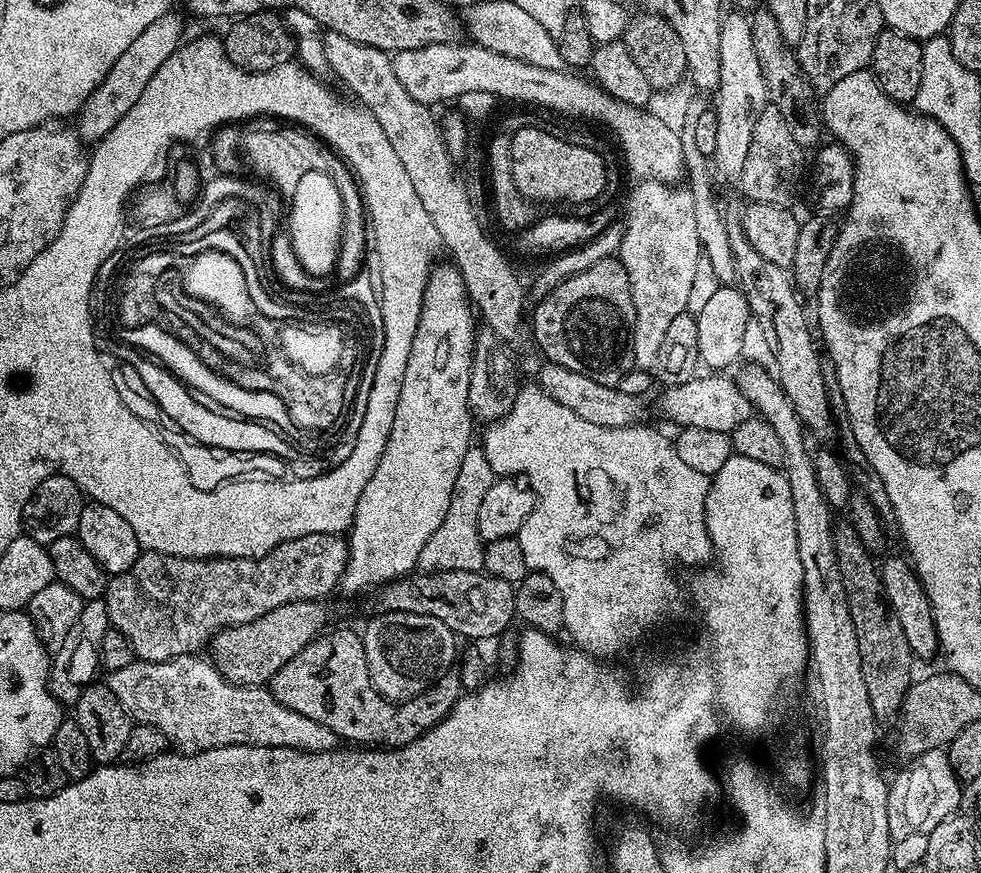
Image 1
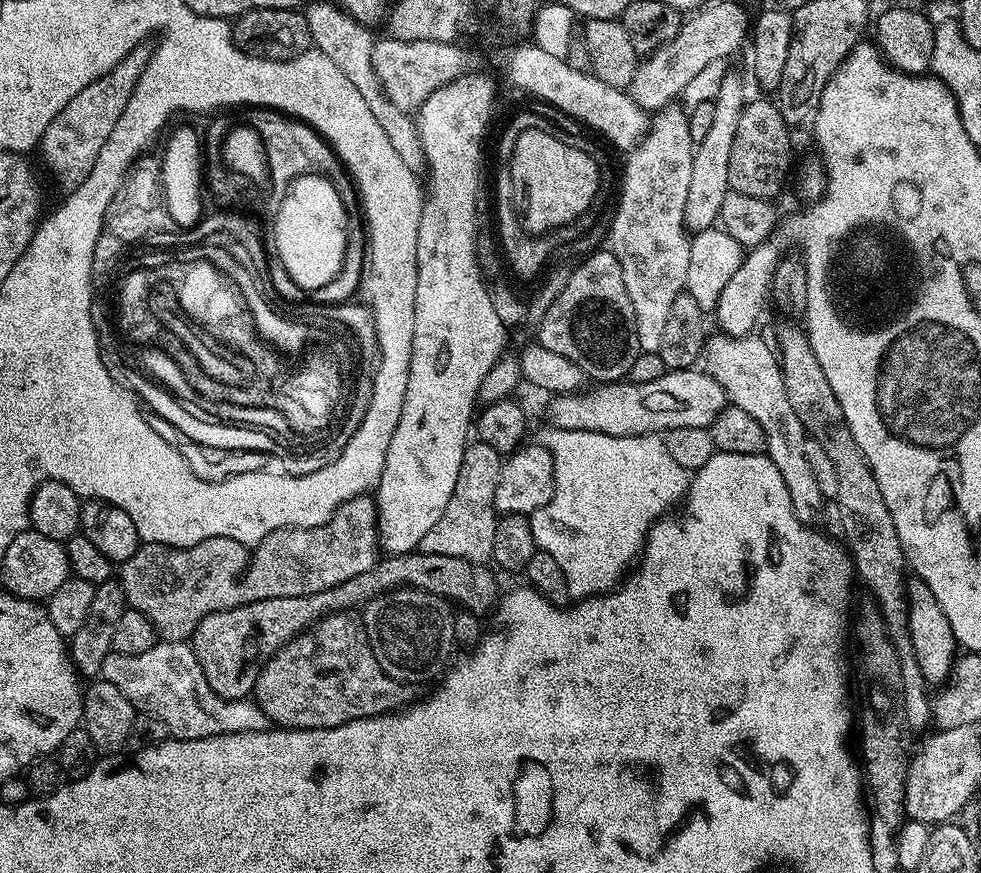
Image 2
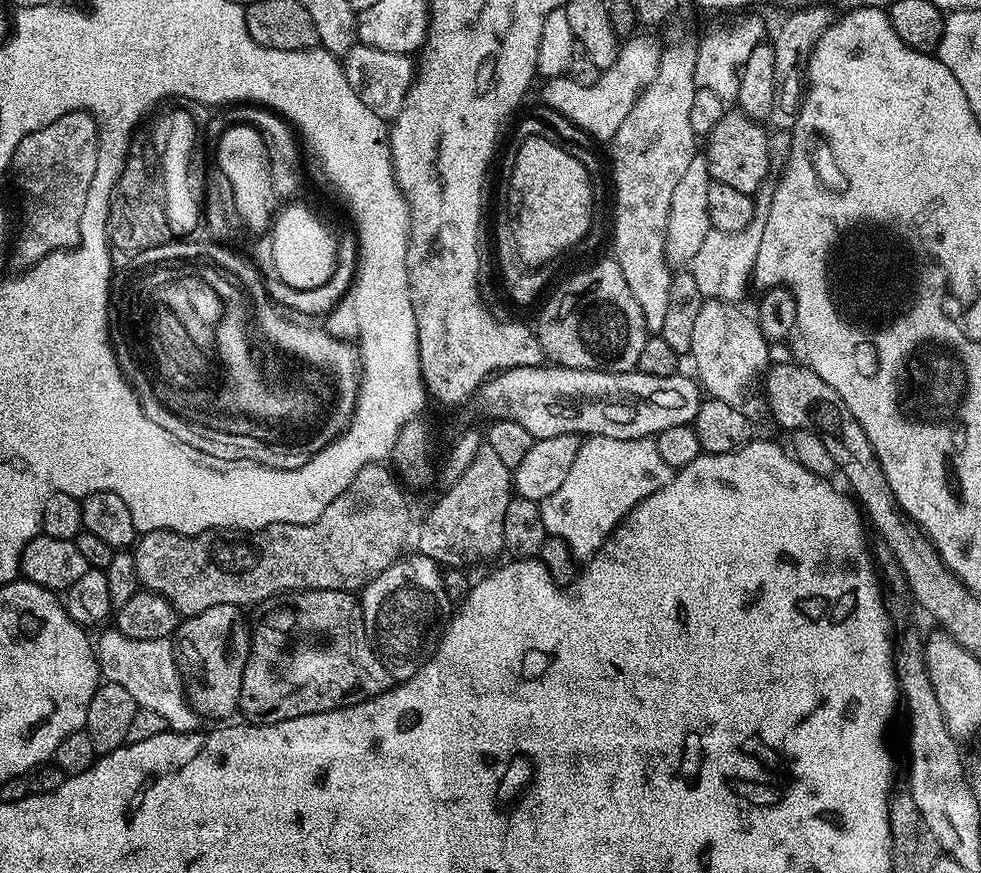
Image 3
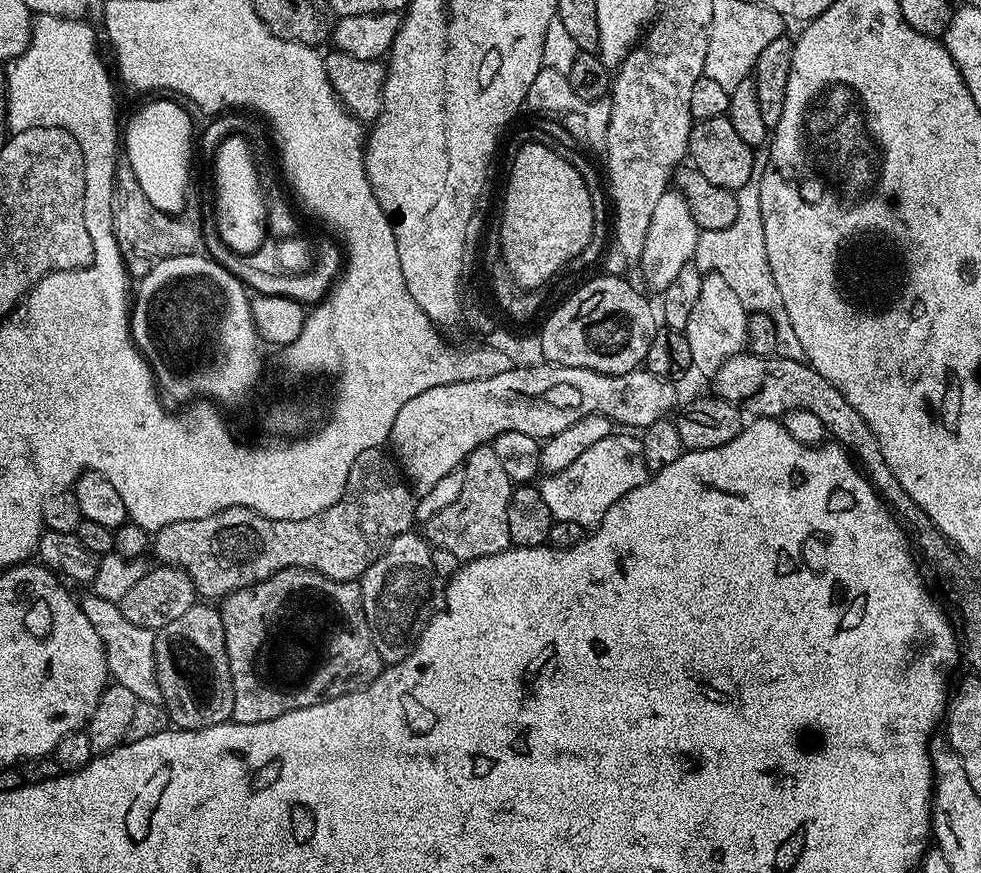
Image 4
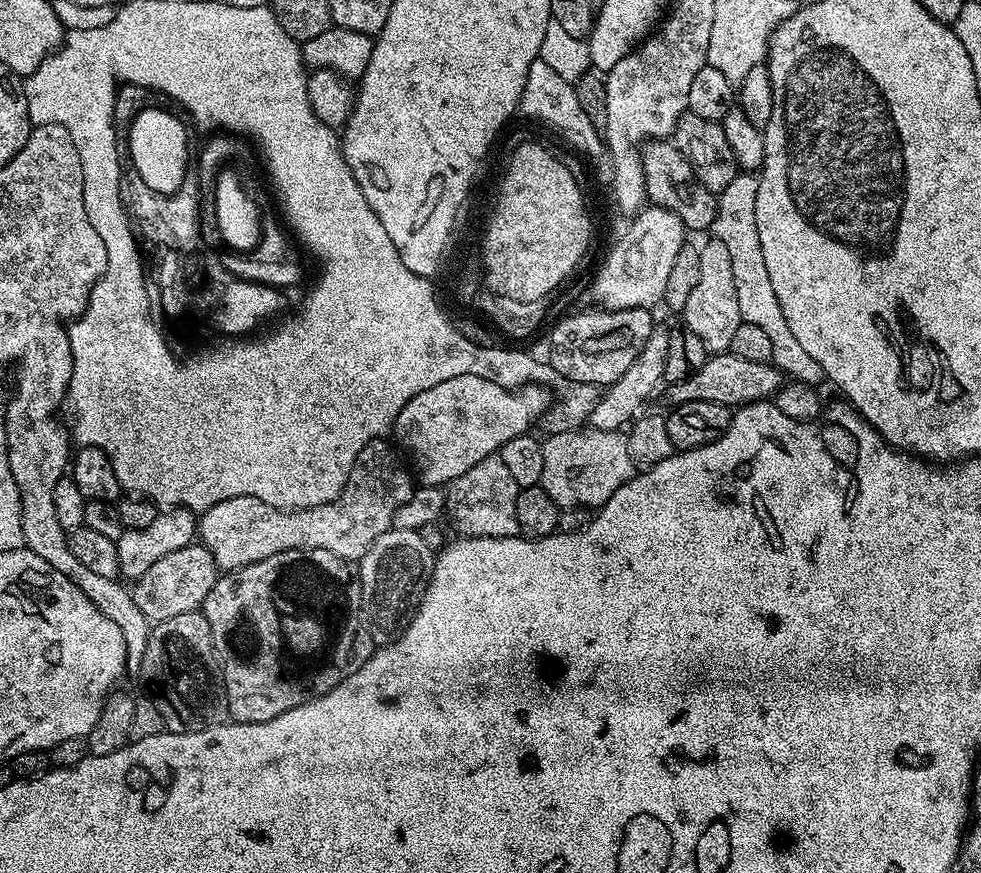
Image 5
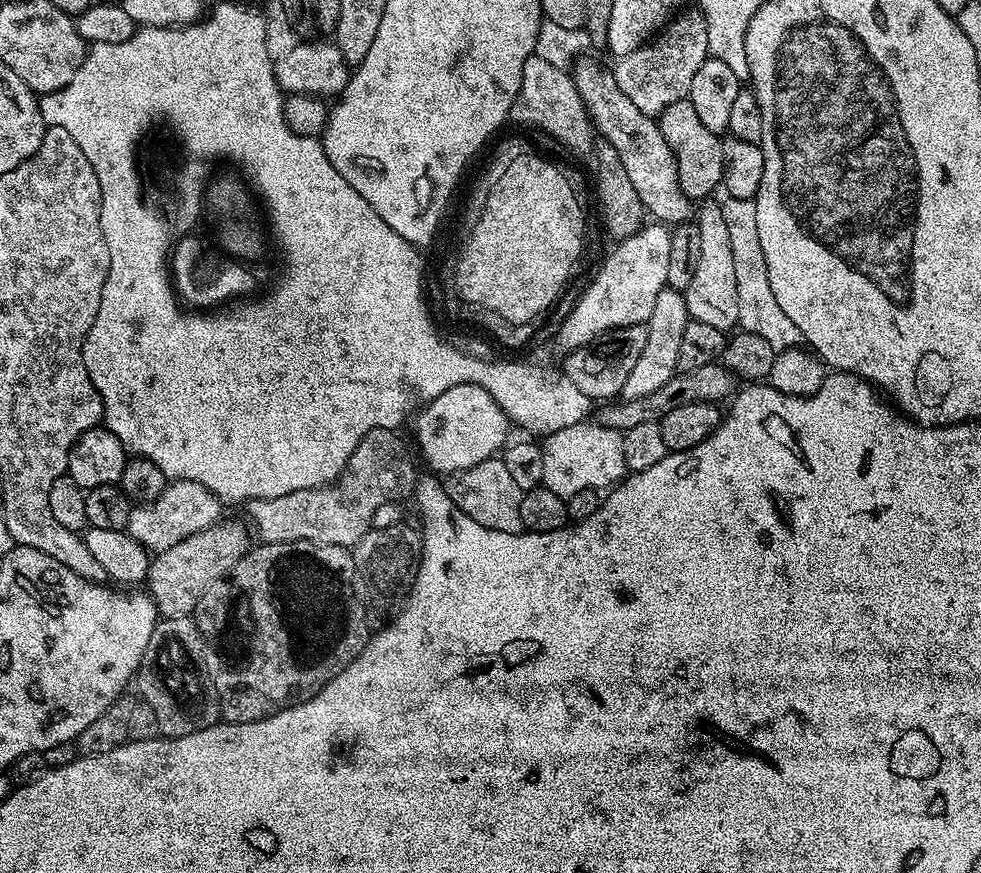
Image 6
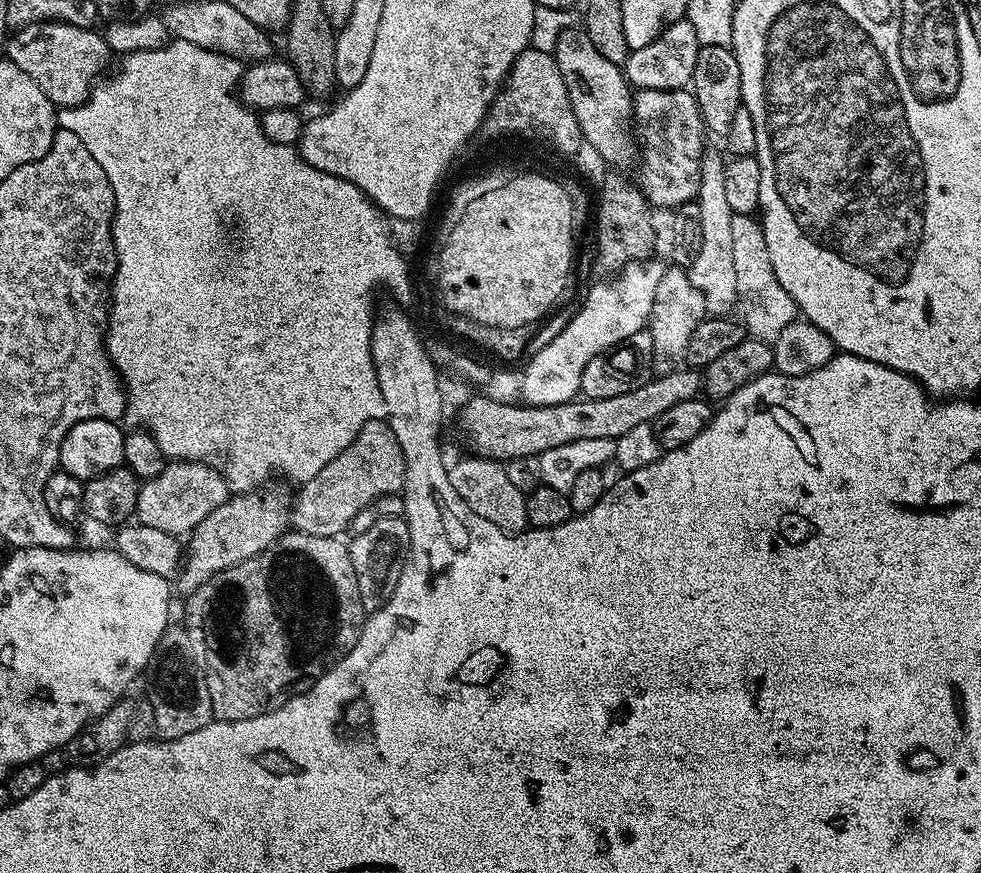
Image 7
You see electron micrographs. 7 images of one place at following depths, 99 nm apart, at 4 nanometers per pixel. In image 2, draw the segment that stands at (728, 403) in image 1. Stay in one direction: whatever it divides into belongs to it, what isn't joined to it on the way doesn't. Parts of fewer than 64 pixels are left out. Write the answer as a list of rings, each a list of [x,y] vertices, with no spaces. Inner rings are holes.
[[[668,370],[655,382],[600,382],[578,392],[551,397],[547,423],[562,430],[590,430],[611,436],[651,436],[678,426],[711,429],[728,396],[704,370]]]

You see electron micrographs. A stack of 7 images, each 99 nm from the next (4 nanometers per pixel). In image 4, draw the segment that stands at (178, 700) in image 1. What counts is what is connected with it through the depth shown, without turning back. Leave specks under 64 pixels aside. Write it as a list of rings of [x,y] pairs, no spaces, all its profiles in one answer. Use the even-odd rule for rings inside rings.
[[[88,594],[85,600],[79,601],[79,605],[86,614],[86,618],[90,618],[90,626],[94,626],[94,630],[98,630],[98,638],[102,638],[109,677],[115,683],[126,686],[126,690],[130,690],[130,694],[134,694],[137,700],[161,703],[160,686],[154,662],[156,632],[146,626],[134,626],[134,622],[130,622],[130,618],[126,618],[126,614],[122,614],[117,601]]]

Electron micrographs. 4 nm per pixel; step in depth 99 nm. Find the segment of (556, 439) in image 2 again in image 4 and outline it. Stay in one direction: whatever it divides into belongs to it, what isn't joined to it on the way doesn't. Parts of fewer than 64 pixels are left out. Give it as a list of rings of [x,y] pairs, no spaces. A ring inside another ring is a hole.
[[[613,434],[602,438],[602,442],[590,446],[590,450],[578,454],[570,466],[544,478],[548,480],[539,481],[540,493],[546,498],[546,506],[550,506],[553,521],[578,522],[585,530],[595,529],[618,498],[647,482],[650,469],[644,461],[644,445],[637,437],[636,440],[632,437],[635,435],[624,435],[628,436]]]

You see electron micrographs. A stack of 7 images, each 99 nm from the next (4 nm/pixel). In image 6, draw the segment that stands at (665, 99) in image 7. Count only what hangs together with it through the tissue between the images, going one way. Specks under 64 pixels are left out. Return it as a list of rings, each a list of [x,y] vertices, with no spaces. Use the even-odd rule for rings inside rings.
[[[688,99],[666,106],[666,110],[658,114],[658,123],[662,130],[662,138],[666,138],[676,159],[682,190],[694,202],[707,201],[711,197],[708,195],[724,183],[721,137],[706,130],[706,125],[698,119],[698,113],[694,111],[694,106]]]

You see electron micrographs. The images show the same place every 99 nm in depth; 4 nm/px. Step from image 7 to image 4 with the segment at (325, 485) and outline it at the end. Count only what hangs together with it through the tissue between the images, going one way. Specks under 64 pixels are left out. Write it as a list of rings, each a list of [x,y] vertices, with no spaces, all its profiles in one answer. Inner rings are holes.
[[[383,447],[362,450],[362,454],[354,458],[342,498],[338,498],[334,506],[322,510],[322,514],[297,520],[271,520],[250,508],[227,508],[206,518],[170,522],[155,533],[150,544],[151,551],[156,551],[160,559],[157,561],[161,565],[181,568],[191,578],[197,593],[208,602],[219,601],[234,590],[262,582],[287,568],[309,568],[331,580],[359,581],[365,570],[380,557],[385,546],[409,531],[416,520],[417,497],[402,475],[397,461],[384,451]]]

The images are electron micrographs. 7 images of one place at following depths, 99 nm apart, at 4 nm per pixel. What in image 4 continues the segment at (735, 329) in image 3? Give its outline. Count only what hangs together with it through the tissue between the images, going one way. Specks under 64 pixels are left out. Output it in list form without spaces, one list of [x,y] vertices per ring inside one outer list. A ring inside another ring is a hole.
[[[717,272],[705,274],[702,278],[702,290],[698,294],[698,302],[690,314],[690,322],[686,322],[683,330],[686,342],[690,342],[692,368],[712,378],[722,366],[722,362],[745,351],[748,343],[746,322],[749,315],[742,302],[738,302],[732,287],[722,278],[722,274]]]

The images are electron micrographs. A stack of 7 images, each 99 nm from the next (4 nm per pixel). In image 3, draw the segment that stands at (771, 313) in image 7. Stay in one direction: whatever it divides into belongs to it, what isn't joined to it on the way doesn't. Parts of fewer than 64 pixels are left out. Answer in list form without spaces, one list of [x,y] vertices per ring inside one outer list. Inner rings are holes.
[[[765,182],[754,193],[756,202],[756,217],[746,226],[746,230],[737,232],[710,231],[706,234],[702,247],[698,254],[694,254],[690,271],[694,282],[698,282],[698,290],[705,298],[710,300],[727,300],[729,302],[740,302],[744,291],[748,288],[748,282],[753,279],[752,271],[754,262],[758,258],[758,246],[762,243],[762,230],[770,210],[772,201],[773,185]]]

